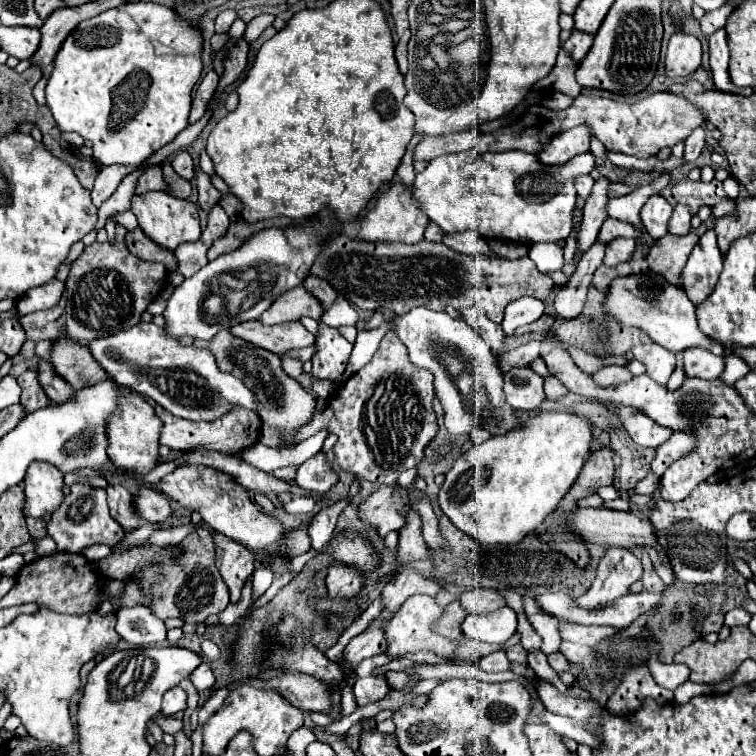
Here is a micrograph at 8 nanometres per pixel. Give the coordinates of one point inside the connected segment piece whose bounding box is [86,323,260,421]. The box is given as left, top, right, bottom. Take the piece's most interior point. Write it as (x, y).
(187, 382)

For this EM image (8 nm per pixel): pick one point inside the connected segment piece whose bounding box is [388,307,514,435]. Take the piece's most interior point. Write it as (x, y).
(450, 348)

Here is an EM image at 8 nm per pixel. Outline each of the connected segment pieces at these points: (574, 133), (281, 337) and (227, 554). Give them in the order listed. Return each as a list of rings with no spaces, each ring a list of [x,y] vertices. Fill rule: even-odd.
[[[588,125],[572,127],[568,131],[554,135],[554,139],[546,145],[546,149],[538,153],[538,159],[544,165],[562,165],[574,155],[590,151],[590,139],[592,139],[592,131]]]
[[[258,319],[238,323],[230,329],[234,337],[242,337],[262,349],[268,349],[276,355],[282,355],[288,349],[300,349],[313,345],[314,336],[306,331],[298,321],[280,323],[280,325],[264,325]]]
[[[214,533],[214,543],[216,565],[222,573],[222,579],[230,587],[230,601],[238,601],[244,581],[254,571],[254,555],[244,545],[222,533]]]

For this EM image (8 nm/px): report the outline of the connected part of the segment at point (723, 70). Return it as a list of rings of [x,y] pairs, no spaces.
[[[718,29],[714,35],[710,35],[710,69],[712,79],[718,91],[724,93],[740,93],[740,95],[752,95],[752,89],[740,89],[736,87],[728,77],[728,47],[726,47],[726,31]]]

